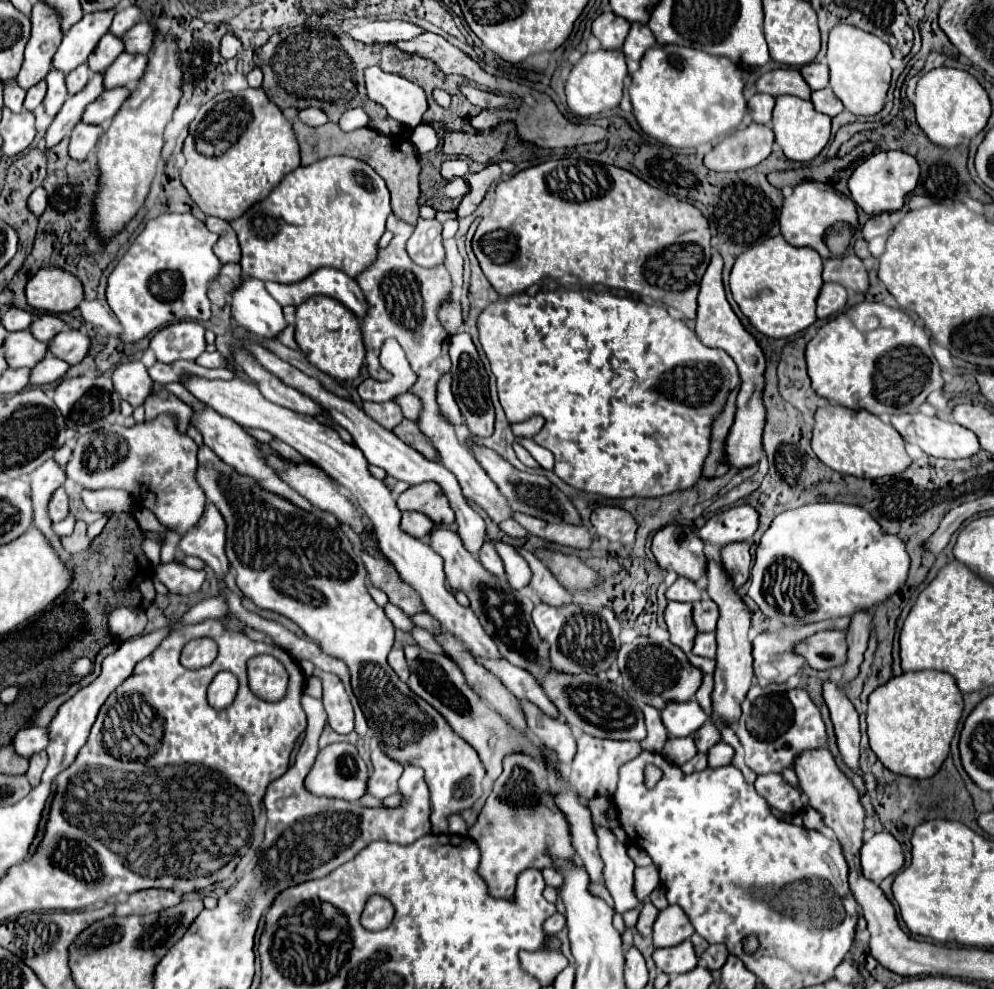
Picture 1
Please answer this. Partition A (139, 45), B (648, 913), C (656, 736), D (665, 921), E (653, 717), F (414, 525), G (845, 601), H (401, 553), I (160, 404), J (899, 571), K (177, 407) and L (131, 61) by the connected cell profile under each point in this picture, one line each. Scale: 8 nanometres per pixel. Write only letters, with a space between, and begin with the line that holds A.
A
B
C E
D
F
G J
H
I K
L

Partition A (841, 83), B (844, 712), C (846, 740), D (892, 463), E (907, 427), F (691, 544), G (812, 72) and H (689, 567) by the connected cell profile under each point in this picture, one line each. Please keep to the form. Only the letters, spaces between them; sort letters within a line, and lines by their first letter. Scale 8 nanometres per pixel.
A
B C
D
E
F H
G

